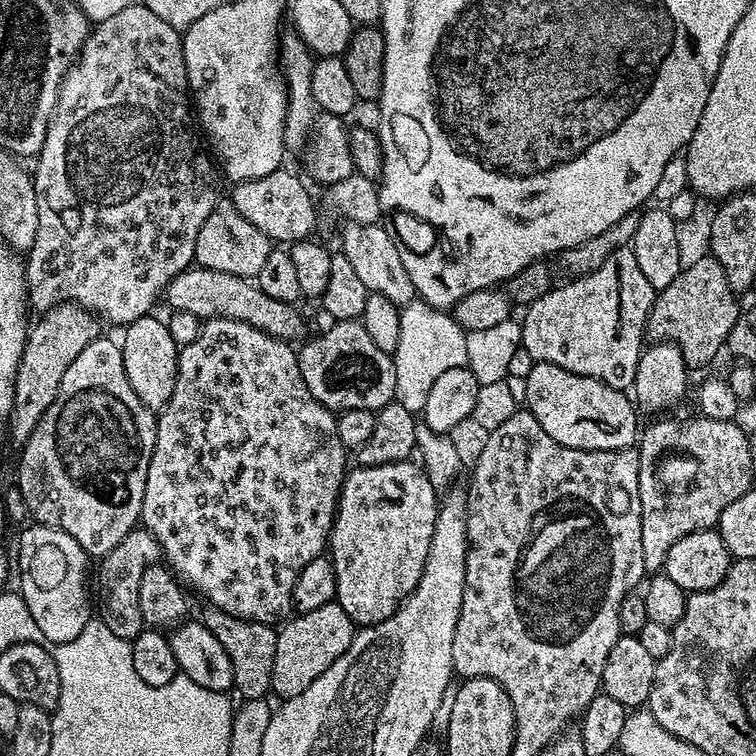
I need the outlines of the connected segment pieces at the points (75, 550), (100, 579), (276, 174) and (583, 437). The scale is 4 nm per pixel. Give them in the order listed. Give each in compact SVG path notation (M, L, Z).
M29 523L29 528L20 536L20 586L18 593L30 608L31 617L38 622L39 629L49 638L52 645L70 642L82 634L88 621L93 619L94 608L88 605L90 600L90 572L88 576L88 563L90 557L87 552L66 534L57 528L45 524Z
M137 526L99 561L100 573L94 576L94 596L100 599L98 619L110 626L110 631L118 634L118 638L131 642L142 631L140 609L136 607L138 586L148 565L161 563L161 560L162 553L154 534L143 526Z
M281 166L262 178L239 181L233 187L236 189L230 193L230 199L238 210L238 214L242 214L242 218L246 218L246 222L251 222L253 226L258 226L258 230L262 230L262 234L266 234L269 240L279 242L284 246L291 246L297 240L309 239L315 233L312 231L316 228L316 204L312 201L312 196L308 193L307 186L294 173L287 172L286 169L287 167Z
M550 362L533 363L530 374L522 382L526 386L526 411L538 418L538 426L542 426L554 442L562 442L562 446L578 450L618 450L637 443L638 412L633 401L621 389L562 370L562 366L554 366Z

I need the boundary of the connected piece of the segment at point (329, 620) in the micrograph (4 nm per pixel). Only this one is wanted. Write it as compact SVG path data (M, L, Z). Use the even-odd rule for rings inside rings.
M335 602L318 606L318 610L293 615L287 622L281 623L274 646L272 692L280 695L281 701L302 694L302 690L306 690L314 678L322 678L322 674L326 674L326 670L330 670L330 666L334 666L334 662L346 654L357 631L350 614L346 614L346 610L342 610L342 606Z

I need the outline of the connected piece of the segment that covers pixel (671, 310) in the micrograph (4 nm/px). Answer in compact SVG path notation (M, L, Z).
M711 254L706 255L694 266L681 268L670 286L657 291L656 301L652 303L652 309L648 315L647 339L652 342L673 341L680 348L689 369L704 368L719 354L720 348L722 352L734 322L738 322L742 304L736 300L739 300L737 293L732 292L730 282L726 282L726 270L722 270L720 263Z

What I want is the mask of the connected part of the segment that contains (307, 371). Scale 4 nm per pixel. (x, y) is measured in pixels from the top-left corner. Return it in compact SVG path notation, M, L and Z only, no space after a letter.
M337 320L329 325L321 336L305 339L296 353L306 390L310 390L310 394L334 414L346 410L377 413L393 403L396 395L393 357L378 350L370 334L366 334L366 326L362 326L359 320Z

